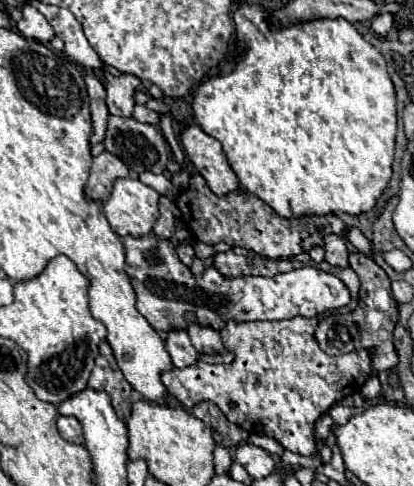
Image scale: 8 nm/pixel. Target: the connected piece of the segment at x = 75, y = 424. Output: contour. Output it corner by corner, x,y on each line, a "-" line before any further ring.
59,417
57,419
57,429
59,429
59,435
69,441
69,443
75,443
75,445
81,445
83,443
83,431
81,431
81,425
75,417

